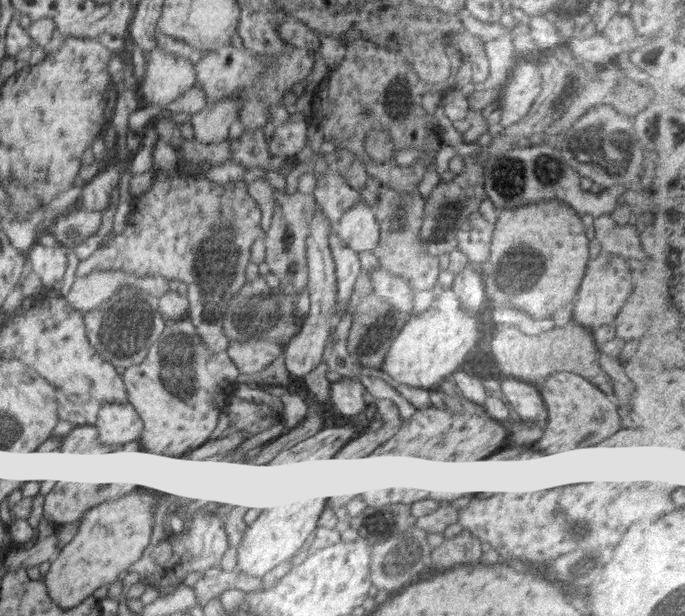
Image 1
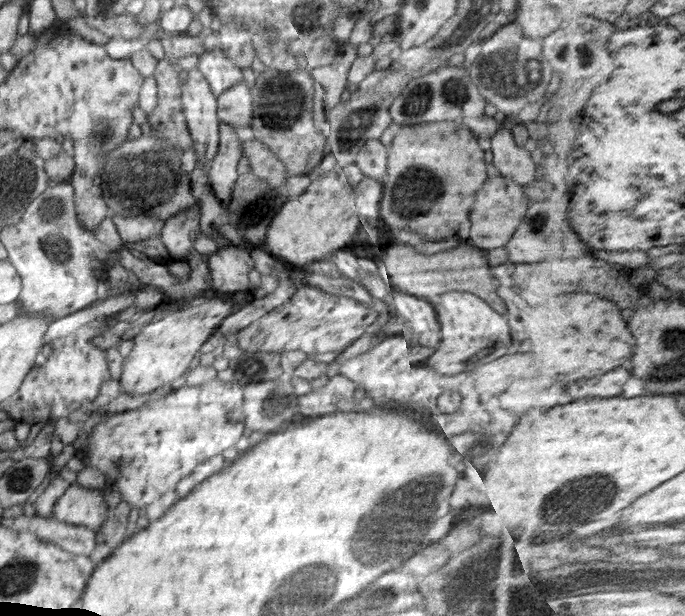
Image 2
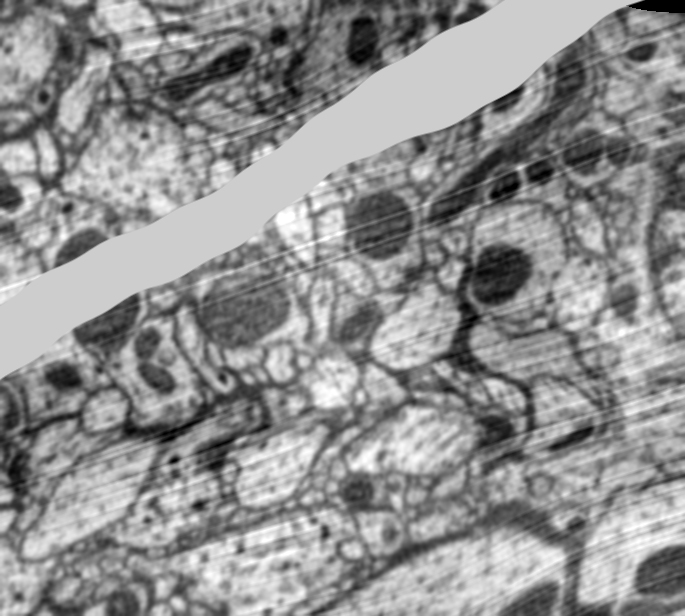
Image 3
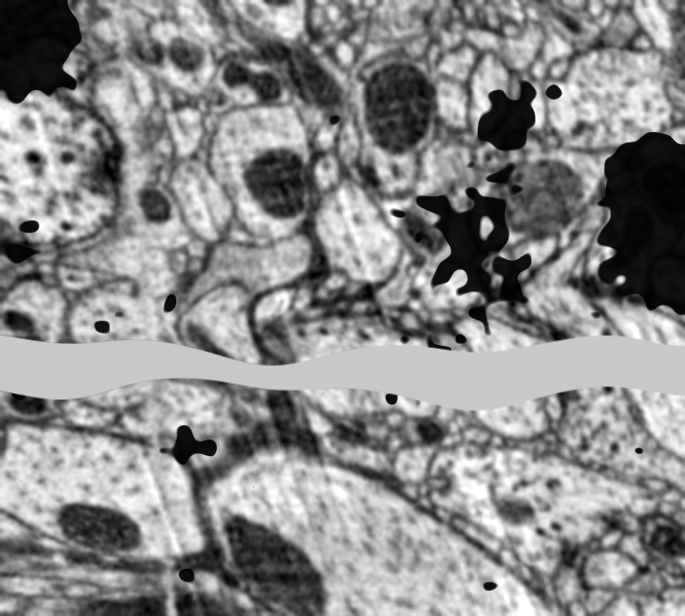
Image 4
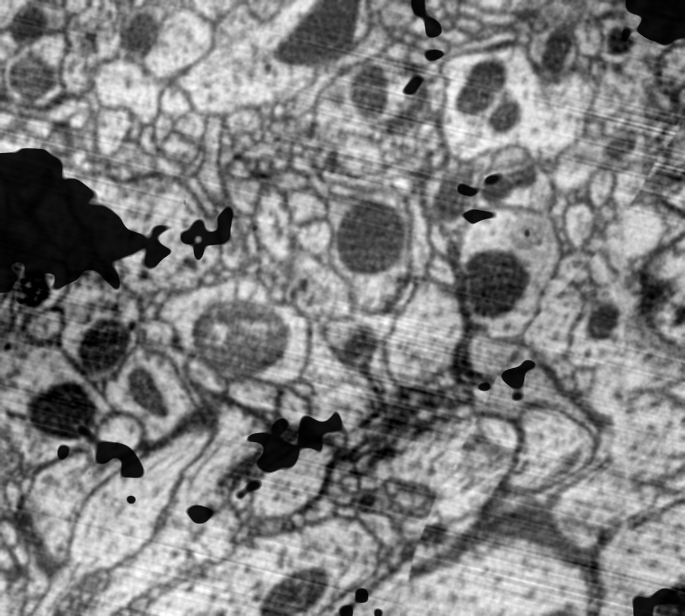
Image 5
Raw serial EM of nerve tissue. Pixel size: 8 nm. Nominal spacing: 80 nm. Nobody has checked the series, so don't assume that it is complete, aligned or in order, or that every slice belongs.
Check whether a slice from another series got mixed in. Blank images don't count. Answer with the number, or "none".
none

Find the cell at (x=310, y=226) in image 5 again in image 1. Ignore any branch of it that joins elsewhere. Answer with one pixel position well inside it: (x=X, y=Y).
(x=355, y=227)

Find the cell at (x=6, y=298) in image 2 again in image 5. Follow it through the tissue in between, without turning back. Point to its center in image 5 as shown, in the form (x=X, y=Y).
(x=117, y=436)

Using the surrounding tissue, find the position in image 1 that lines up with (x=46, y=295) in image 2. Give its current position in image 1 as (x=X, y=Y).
(x=169, y=428)

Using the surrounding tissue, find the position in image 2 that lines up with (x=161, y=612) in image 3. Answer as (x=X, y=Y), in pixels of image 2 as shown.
(x=52, y=487)

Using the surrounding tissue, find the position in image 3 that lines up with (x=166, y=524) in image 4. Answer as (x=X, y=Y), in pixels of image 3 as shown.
(x=615, y=570)

